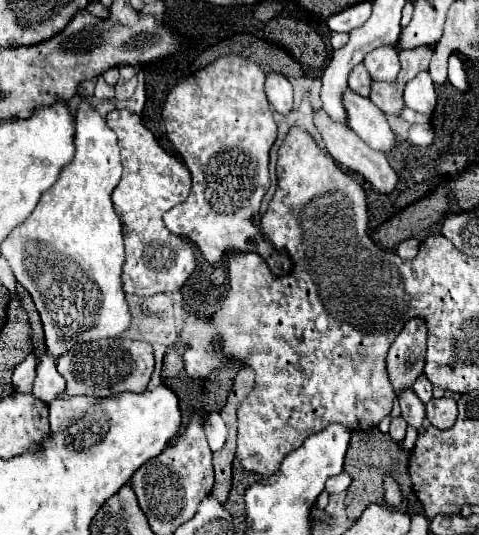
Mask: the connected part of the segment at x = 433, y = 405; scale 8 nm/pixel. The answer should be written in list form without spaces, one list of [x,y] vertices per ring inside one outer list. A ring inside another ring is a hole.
[[[431,398],[427,402],[427,418],[429,422],[439,428],[439,430],[447,430],[455,424],[457,420],[457,404],[453,398]]]

